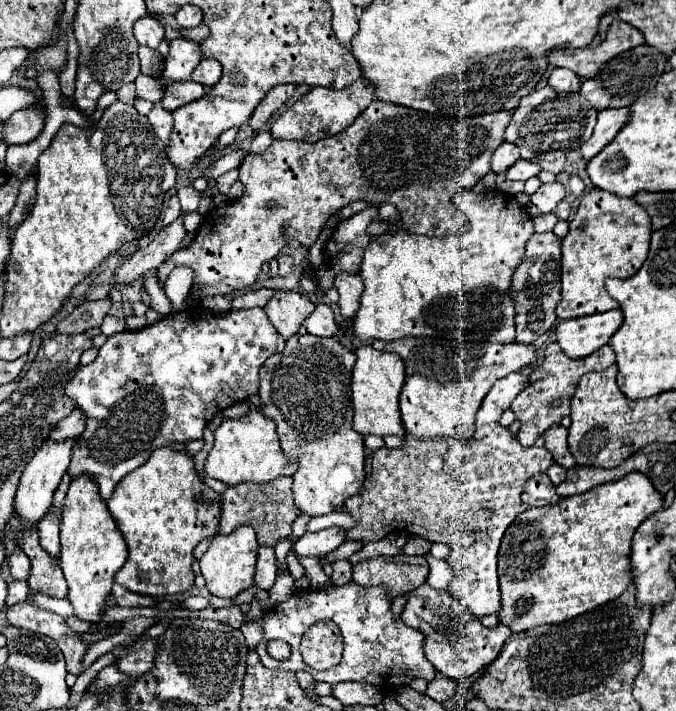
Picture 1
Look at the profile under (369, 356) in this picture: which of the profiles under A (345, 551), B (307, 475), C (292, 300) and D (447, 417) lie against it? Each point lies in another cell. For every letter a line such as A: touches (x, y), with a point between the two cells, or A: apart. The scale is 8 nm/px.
A: apart
B: touches (351, 398)
C: apart
D: touches (403, 382)

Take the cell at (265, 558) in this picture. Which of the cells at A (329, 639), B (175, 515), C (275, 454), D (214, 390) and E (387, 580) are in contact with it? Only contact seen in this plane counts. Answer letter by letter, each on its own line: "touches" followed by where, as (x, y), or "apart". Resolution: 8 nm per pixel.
A: apart
B: apart
C: apart
D: apart
E: apart

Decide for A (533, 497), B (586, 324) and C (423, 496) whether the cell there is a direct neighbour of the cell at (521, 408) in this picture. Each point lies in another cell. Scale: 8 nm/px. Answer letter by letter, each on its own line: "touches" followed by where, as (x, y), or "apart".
A: apart
B: touches (577, 357)
C: touches (519, 392)

